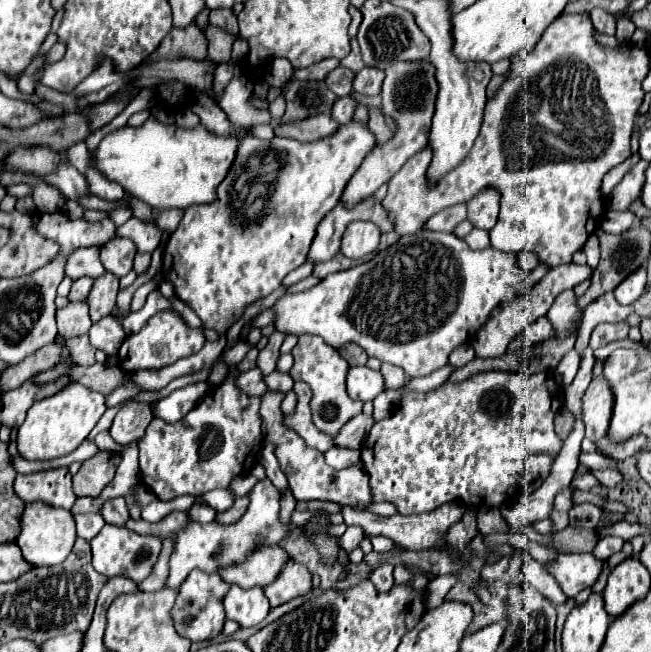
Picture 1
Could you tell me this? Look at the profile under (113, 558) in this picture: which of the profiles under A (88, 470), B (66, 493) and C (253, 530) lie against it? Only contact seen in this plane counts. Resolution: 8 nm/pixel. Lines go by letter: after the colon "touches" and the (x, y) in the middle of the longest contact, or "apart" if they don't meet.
A: apart
B: apart
C: touches (143, 534)

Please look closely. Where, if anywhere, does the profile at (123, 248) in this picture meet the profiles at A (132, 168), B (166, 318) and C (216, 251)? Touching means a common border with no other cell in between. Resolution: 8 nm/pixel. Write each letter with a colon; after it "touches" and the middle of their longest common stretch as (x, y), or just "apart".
A: apart
B: apart
C: apart

